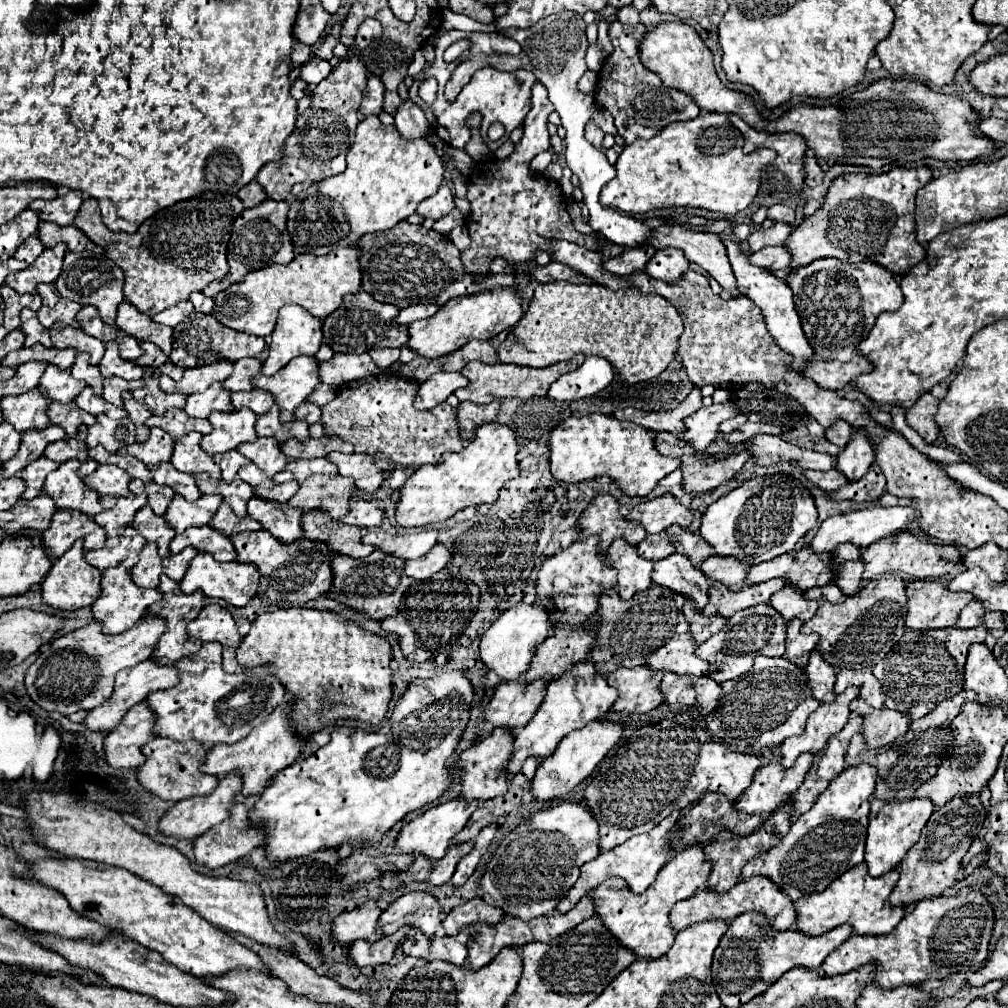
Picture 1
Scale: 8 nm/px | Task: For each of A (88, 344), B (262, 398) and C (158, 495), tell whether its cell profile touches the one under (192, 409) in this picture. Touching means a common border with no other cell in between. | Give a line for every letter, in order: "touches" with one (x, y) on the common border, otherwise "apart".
A: apart
B: touches (231, 401)
C: apart

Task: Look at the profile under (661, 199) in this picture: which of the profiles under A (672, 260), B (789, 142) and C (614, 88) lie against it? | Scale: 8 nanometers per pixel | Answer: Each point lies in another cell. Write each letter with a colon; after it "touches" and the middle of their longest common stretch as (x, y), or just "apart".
A: apart
B: touches (752, 151)
C: touches (665, 128)

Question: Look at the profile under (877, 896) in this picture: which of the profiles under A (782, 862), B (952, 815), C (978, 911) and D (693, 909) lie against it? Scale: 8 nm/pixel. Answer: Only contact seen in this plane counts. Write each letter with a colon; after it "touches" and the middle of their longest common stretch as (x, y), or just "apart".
A: touches (829, 884)
B: touches (892, 905)
C: touches (882, 933)
D: touches (796, 913)

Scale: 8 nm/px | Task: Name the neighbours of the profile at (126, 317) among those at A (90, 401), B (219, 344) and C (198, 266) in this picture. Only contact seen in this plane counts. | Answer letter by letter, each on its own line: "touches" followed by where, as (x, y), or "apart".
A: apart
B: touches (172, 342)
C: touches (137, 308)

